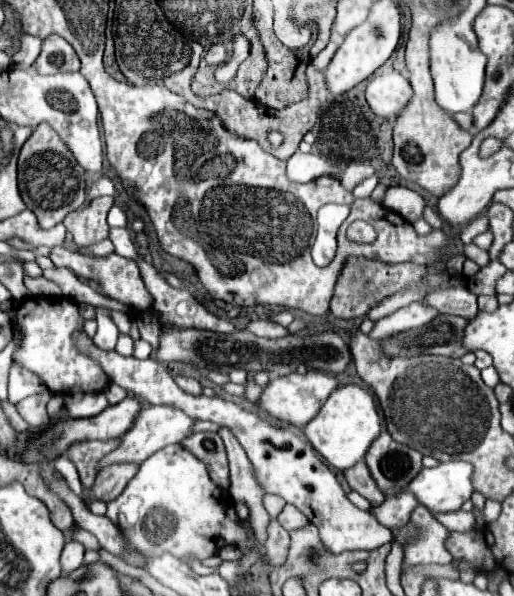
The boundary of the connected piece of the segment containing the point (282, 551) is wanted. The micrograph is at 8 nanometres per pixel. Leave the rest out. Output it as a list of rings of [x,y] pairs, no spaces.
[[[272,520],[268,526],[268,538],[264,542],[266,560],[272,568],[284,566],[286,556],[288,556],[288,546],[290,546],[288,532],[278,524],[278,520]]]

